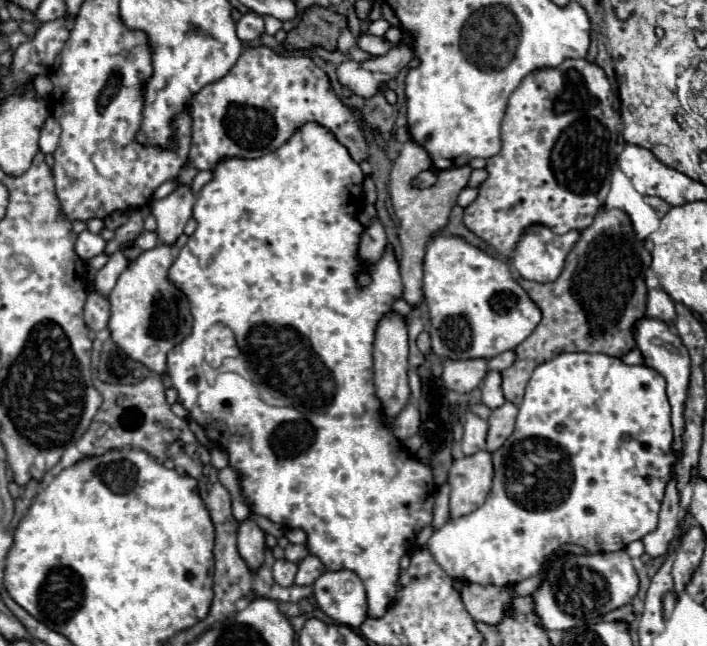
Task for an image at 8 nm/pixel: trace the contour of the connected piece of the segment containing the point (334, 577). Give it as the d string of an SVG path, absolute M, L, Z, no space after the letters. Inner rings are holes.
M324 571L314 583L314 597L320 609L336 623L358 629L368 617L366 591L354 571Z

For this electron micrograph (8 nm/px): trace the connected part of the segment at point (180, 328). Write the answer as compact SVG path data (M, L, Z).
M160 243L150 251L144 251L142 255L138 255L134 261L128 263L128 267L122 271L122 275L118 277L114 289L110 291L108 299L112 303L112 317L110 317L110 333L114 343L126 351L128 357L144 363L148 369L152 369L154 373L162 375L166 373L166 355L172 347L176 347L180 341L184 341L190 333L192 333L192 315L190 315L190 303L186 299L186 295L174 287L168 281L168 269L172 265L174 257L172 257L172 247Z

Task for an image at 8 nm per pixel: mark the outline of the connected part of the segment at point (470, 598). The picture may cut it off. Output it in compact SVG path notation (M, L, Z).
M466 583L460 595L466 611L472 615L474 621L496 625L510 609L512 587L482 587L476 583Z

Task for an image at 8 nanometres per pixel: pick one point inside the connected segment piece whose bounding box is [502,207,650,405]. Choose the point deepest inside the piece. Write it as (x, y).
(597, 318)

